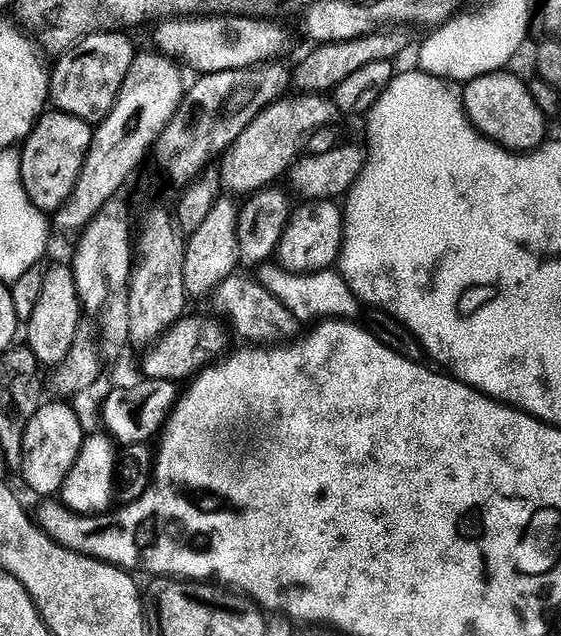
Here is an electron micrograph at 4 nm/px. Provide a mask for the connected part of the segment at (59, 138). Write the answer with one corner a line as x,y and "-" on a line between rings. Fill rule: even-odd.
62,112
43,115
35,131
21,146
23,182
27,186
27,195
40,210
54,212
63,207
65,200
69,200
94,139
92,123
84,118

